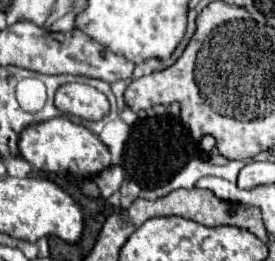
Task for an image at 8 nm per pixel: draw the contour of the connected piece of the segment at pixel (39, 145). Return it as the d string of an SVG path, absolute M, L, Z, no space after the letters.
M64 116L28 126L18 142L20 156L30 162L34 168L44 170L44 172L66 172L70 176L82 176L82 178L92 178L106 170L110 166L110 152L102 144L102 140L90 132L88 128L70 122Z

